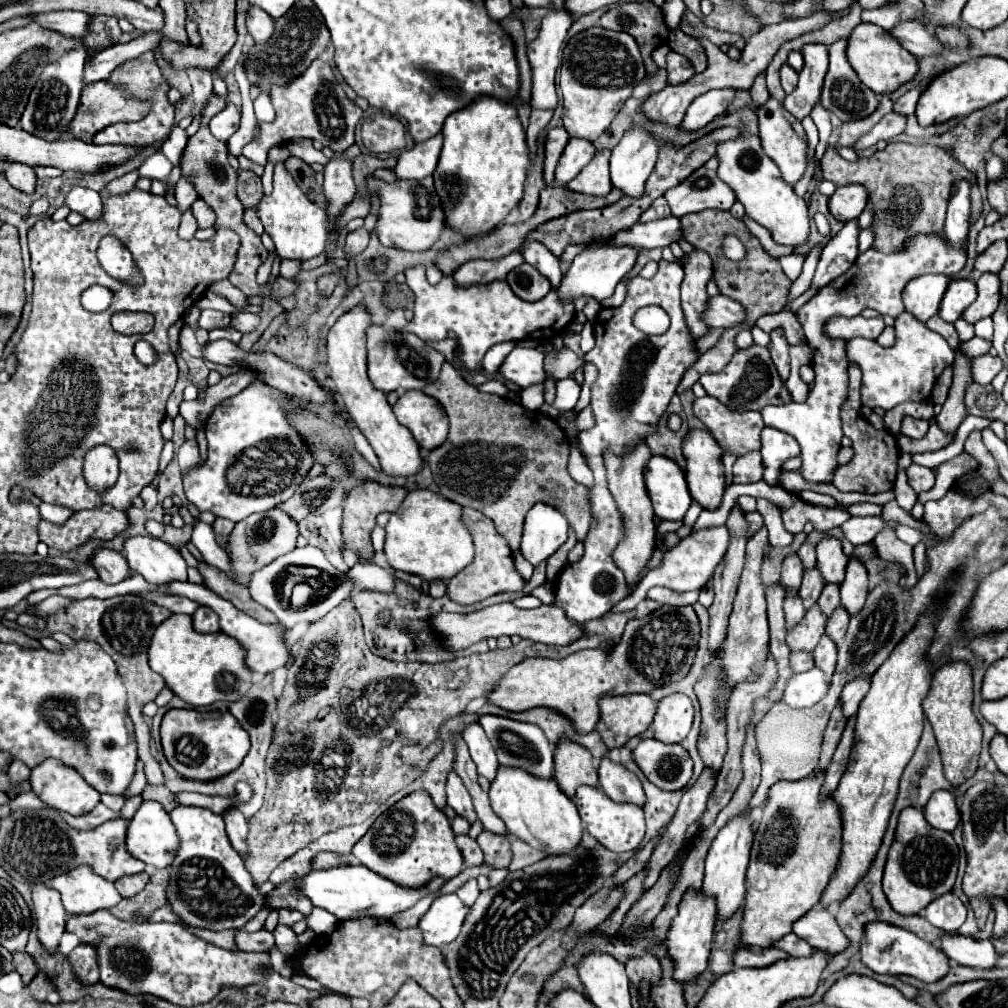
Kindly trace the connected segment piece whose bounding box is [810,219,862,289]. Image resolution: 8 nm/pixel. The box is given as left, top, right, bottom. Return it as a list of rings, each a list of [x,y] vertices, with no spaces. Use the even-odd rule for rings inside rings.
[[[858,219],[848,221],[824,247],[822,255],[820,255],[820,263],[818,269],[814,273],[812,285],[814,289],[822,289],[824,285],[828,285],[830,281],[834,281],[836,277],[844,275],[852,263],[856,261],[858,255],[858,235],[860,235],[860,225]]]

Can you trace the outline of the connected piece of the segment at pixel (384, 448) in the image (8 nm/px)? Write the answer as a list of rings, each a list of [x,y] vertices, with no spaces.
[[[356,305],[356,307],[352,307],[350,311],[346,311],[342,317],[338,317],[338,321],[330,327],[330,331],[328,331],[328,353],[330,353],[330,357],[326,359],[326,363],[328,363],[328,367],[330,367],[330,377],[332,377],[332,383],[334,383],[334,387],[336,387],[336,393],[342,397],[342,401],[344,401],[344,407],[346,407],[346,411],[350,413],[350,417],[354,419],[354,423],[358,425],[358,429],[366,435],[366,439],[368,439],[368,443],[372,445],[372,449],[374,449],[374,453],[378,455],[378,459],[380,459],[380,467],[386,471],[386,473],[390,473],[390,475],[412,475],[412,473],[418,473],[420,471],[420,467],[422,467],[422,457],[420,457],[420,453],[418,453],[418,443],[416,443],[416,439],[412,437],[412,433],[410,433],[410,429],[406,429],[404,425],[400,425],[398,423],[398,419],[396,419],[396,415],[392,413],[392,407],[390,407],[390,403],[386,401],[386,393],[384,391],[378,391],[374,385],[372,385],[372,381],[370,381],[370,377],[368,377],[368,349],[366,349],[366,329],[368,327],[372,327],[372,315],[370,315],[370,311],[366,309],[366,305]]]

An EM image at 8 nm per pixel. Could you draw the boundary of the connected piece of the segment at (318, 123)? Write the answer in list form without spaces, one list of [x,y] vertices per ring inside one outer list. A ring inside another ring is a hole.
[[[314,59],[302,75],[290,79],[286,85],[272,85],[270,99],[276,111],[276,119],[272,123],[260,123],[258,137],[252,139],[242,151],[248,159],[260,165],[266,163],[266,153],[270,147],[300,137],[318,139],[324,143],[324,147],[330,147],[334,153],[346,151],[354,143],[354,129],[364,113],[354,101],[346,97],[342,85],[334,77],[332,65],[322,59]]]

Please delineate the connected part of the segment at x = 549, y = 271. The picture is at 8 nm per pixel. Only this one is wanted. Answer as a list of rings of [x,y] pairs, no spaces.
[[[530,243],[528,247],[524,247],[522,257],[526,259],[526,263],[534,265],[544,277],[548,277],[552,285],[556,285],[562,279],[560,259],[552,255],[546,247],[540,247],[540,243]]]

